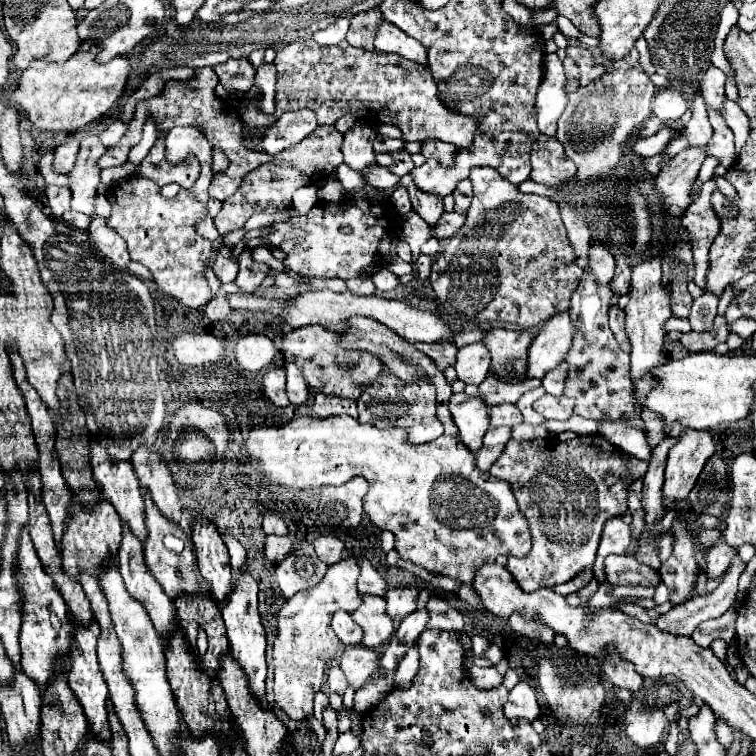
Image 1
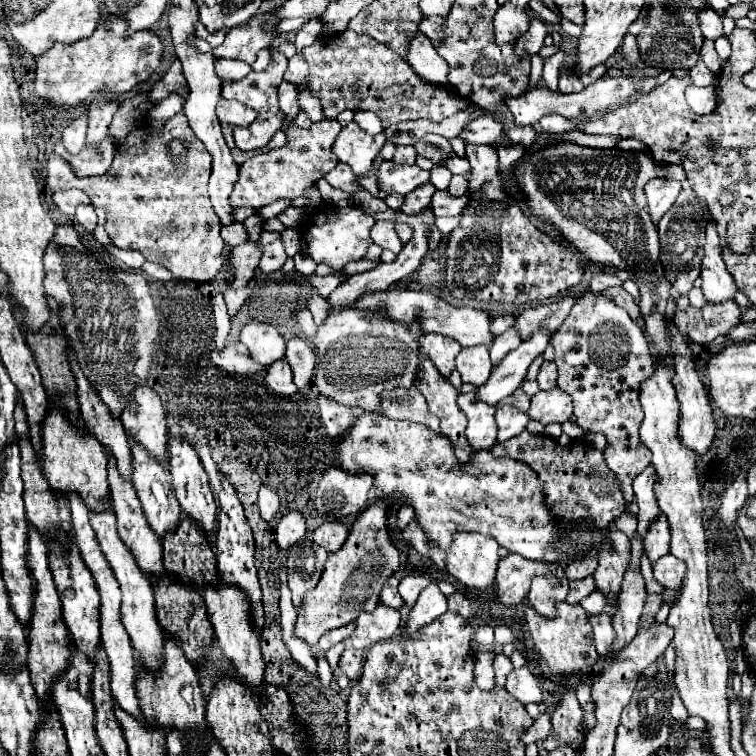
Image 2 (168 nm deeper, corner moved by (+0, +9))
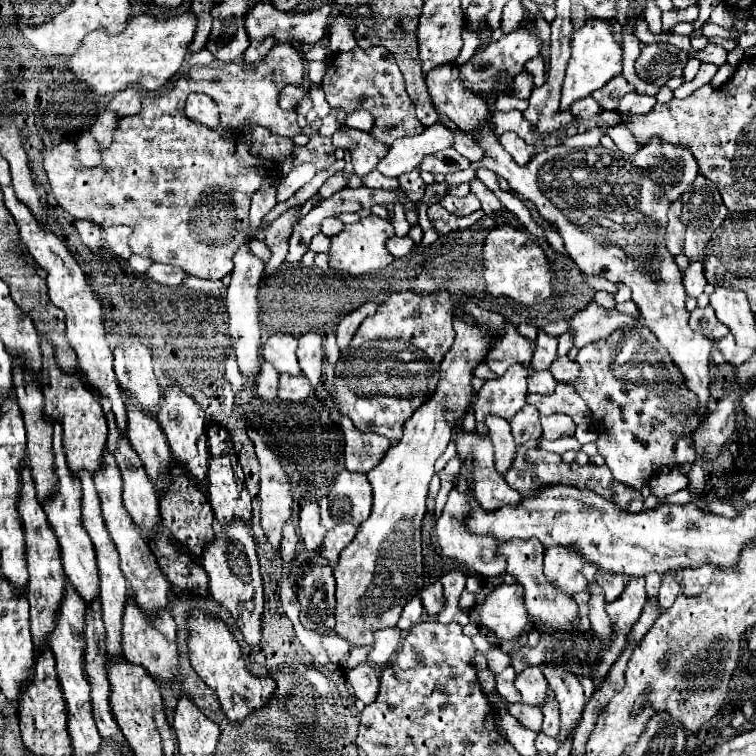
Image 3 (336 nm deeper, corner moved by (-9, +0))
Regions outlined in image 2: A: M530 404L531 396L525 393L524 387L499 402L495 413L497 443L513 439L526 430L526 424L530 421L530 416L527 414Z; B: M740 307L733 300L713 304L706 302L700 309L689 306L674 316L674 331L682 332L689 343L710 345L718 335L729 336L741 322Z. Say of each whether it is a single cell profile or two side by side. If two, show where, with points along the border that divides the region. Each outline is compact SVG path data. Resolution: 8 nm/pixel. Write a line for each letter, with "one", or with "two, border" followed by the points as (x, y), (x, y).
A: two, border (499, 406), (510, 404), (526, 413)
B: one

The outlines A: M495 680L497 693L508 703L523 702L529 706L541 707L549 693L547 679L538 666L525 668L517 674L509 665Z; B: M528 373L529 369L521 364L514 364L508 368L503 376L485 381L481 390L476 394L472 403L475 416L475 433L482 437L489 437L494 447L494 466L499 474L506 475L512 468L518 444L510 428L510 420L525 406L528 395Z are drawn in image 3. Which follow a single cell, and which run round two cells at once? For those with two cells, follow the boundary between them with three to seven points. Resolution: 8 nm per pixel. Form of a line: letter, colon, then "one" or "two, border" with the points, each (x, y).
A: two, border (517, 674), (514, 677), (513, 684), (520, 694), (522, 701)
B: two, border (509, 421), (490, 414), (485, 419), (488, 436)

